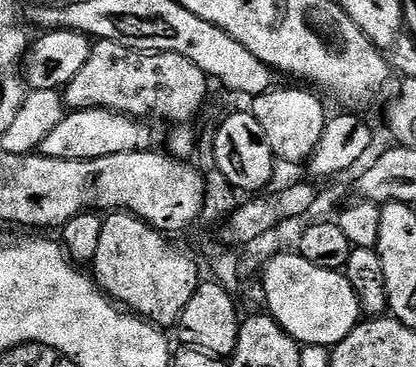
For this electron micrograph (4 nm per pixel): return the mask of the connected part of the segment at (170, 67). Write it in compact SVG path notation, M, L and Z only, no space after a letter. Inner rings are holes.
M99 40L93 44L93 52L89 55L87 66L75 74L75 78L63 89L63 99L70 109L106 108L112 112L123 112L126 116L170 120L173 124L185 124L193 120L201 112L205 99L209 96L210 77L206 76L191 58L174 52L141 52L137 48L129 48L114 40Z

